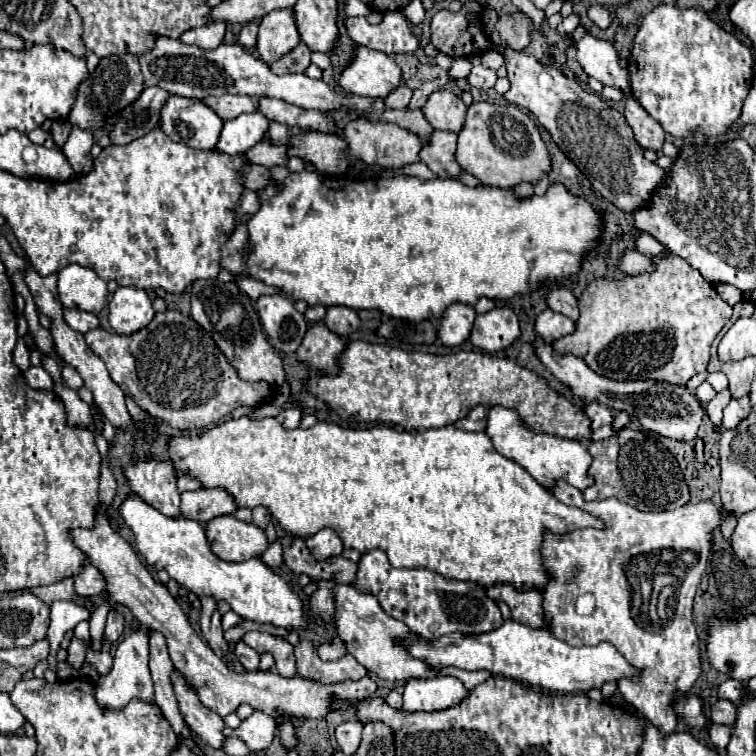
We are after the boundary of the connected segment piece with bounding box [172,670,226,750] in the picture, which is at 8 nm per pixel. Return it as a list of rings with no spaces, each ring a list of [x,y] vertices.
[[[174,670],[174,674],[172,674],[172,682],[174,682],[174,692],[176,692],[176,698],[180,704],[180,712],[186,720],[186,724],[190,726],[190,730],[194,734],[198,734],[208,746],[222,750],[224,742],[226,742],[224,720],[200,704],[196,692],[186,686],[184,676],[178,670]]]

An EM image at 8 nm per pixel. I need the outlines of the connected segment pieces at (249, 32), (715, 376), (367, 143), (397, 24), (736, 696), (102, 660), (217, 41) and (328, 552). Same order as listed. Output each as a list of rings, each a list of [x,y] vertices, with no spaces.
[[[250,22],[242,28],[242,32],[238,36],[238,42],[246,48],[254,48],[256,40],[258,40],[258,22]]]
[[[722,372],[710,373],[707,381],[717,393],[728,388],[728,380]]]
[[[354,118],[346,126],[342,126],[342,138],[348,142],[348,154],[364,160],[366,164],[382,164],[382,166],[406,166],[420,162],[422,140],[408,132],[398,124],[372,124],[366,118]]]
[[[398,10],[386,12],[378,26],[368,24],[366,18],[348,18],[346,28],[354,42],[386,54],[416,52],[420,48],[420,38],[410,30],[410,22]]]
[[[726,680],[726,682],[722,682],[718,686],[718,698],[726,698],[726,700],[730,700],[730,702],[736,704],[740,700],[740,696],[742,696],[740,686],[742,686],[742,682],[738,682],[738,680]]]
[[[88,646],[88,650],[86,650],[86,662],[100,676],[106,676],[112,670],[112,654],[110,652],[102,652],[102,650],[94,650],[92,646]]]
[[[216,20],[210,26],[204,28],[192,28],[180,36],[184,44],[194,44],[202,50],[212,50],[224,42],[224,32],[226,32],[226,22]]]
[[[322,528],[314,536],[306,538],[306,546],[310,548],[310,552],[316,560],[326,560],[330,556],[340,556],[342,550],[344,550],[344,544],[342,544],[340,536],[332,528]]]

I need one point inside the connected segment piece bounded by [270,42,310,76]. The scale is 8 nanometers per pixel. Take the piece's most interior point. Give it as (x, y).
(297, 60)

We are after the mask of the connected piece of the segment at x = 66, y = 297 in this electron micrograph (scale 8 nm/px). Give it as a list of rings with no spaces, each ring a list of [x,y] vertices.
[[[70,264],[58,272],[58,294],[62,306],[98,314],[106,306],[108,288],[92,268]]]

